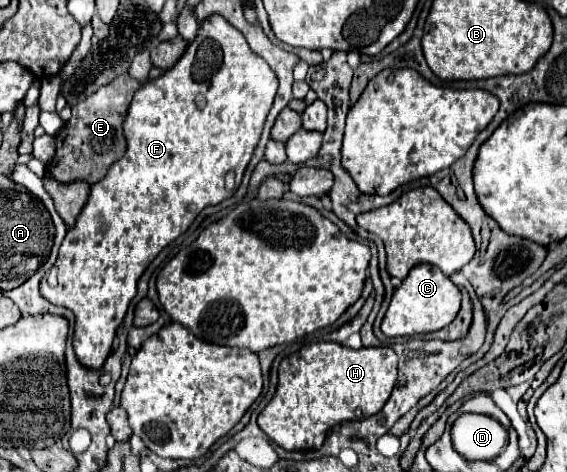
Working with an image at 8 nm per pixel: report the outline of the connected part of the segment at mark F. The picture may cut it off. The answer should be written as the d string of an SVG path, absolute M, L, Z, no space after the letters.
M209 18L209 22L201 24L195 40L179 62L163 76L147 80L137 90L123 124L127 152L109 168L103 180L91 186L89 200L81 210L77 224L67 230L55 262L59 284L55 288L41 284L41 296L45 300L69 308L75 314L73 348L81 366L89 370L103 368L111 354L117 328L123 324L129 302L137 294L137 282L145 268L169 242L193 224L203 208L229 198L225 174L245 172L261 138L277 86L277 76L269 70L265 60L249 50L243 34L229 26L225 18Z

